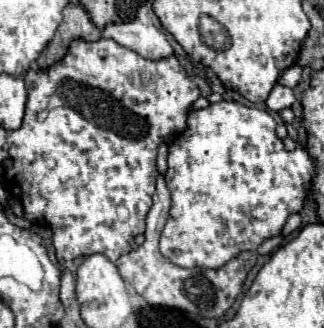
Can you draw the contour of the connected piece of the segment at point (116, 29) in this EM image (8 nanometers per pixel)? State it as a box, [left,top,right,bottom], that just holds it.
[103,21,173,59]

